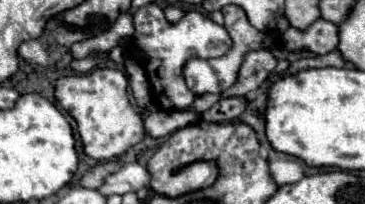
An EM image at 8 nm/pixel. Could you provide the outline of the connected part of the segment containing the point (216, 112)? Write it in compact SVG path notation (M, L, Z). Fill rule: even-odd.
M230 97L230 99L220 99L210 111L202 113L200 117L206 121L214 121L214 123L228 123L234 121L236 117L242 115L242 111L246 109L246 97Z

